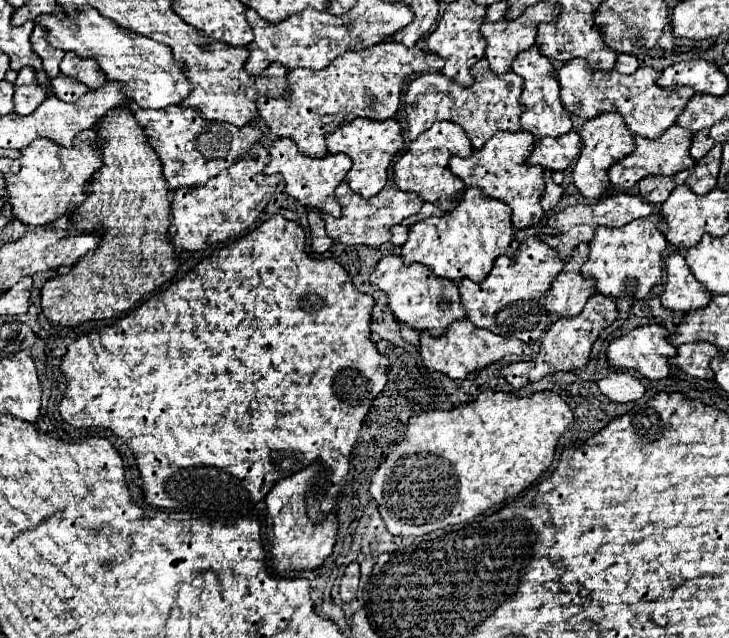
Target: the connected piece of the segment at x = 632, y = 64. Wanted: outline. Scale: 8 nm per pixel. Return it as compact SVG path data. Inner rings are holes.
M618 55L618 59L616 59L616 71L618 73L624 73L624 75L630 75L630 73L636 73L636 69L638 69L638 61L636 61L636 57L632 57L632 55Z

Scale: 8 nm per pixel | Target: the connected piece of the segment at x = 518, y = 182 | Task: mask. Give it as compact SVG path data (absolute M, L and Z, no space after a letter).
M500 131L480 151L474 151L472 157L460 159L452 157L450 171L464 181L466 187L478 187L484 191L484 197L500 199L508 203L514 211L514 227L516 229L528 229L532 225L540 225L544 217L544 209L540 205L540 199L544 195L544 181L542 181L542 169L540 167L528 167L526 159L532 153L534 137L528 131Z

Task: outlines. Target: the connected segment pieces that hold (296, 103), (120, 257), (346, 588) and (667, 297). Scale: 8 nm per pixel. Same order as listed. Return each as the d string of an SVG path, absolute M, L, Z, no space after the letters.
M384 41L380 45L362 49L358 53L344 53L340 59L336 59L334 63L330 63L322 71L312 71L312 69L294 69L294 71L290 71L290 75L288 75L288 79L292 83L290 99L260 97L260 101L258 101L260 117L264 119L264 123L268 125L270 133L274 137L280 137L280 139L290 137L298 145L298 151L302 155L320 159L320 157L324 157L324 137L328 133L336 131L344 123L354 121L356 117L392 119L396 115L398 107L400 107L400 91L402 91L404 81L412 73L438 73L438 71L442 71L442 67L444 67L442 57L436 57L434 53L422 51L416 45L406 47L406 45L396 43L396 41Z
M128 106L110 109L108 115L104 115L96 129L100 151L104 157L102 167L86 185L88 197L80 207L72 211L72 225L70 231L76 233L92 233L102 231L100 245L96 251L90 251L86 257L82 257L66 275L60 275L58 279L50 279L42 287L42 311L48 317L48 321L56 325L80 325L86 321L100 321L100 319L112 319L118 313L130 311L138 301L142 301L148 293L158 291L164 283L168 283L176 269L178 259L174 253L174 245L168 241L170 237L170 195L168 185L162 175L162 163L156 157L154 149L148 143L148 137L144 129L134 119L134 113Z
M352 561L348 567L346 567L346 573L340 581L340 597L344 603L352 601L356 597L356 591L358 591L358 579L360 579L360 565L356 561Z
M674 253L666 259L666 289L660 299L666 309L688 313L706 307L712 293L700 281L696 281L682 253Z

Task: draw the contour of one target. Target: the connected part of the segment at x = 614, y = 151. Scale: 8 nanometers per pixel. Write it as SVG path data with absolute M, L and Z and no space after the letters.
M606 113L606 115L592 119L592 121L586 121L580 127L580 137L582 137L584 147L582 147L580 157L578 157L574 171L572 171L574 185L588 199L602 199L612 189L612 185L608 181L608 169L612 167L612 163L624 159L628 153L632 153L636 149L634 137L618 113Z

